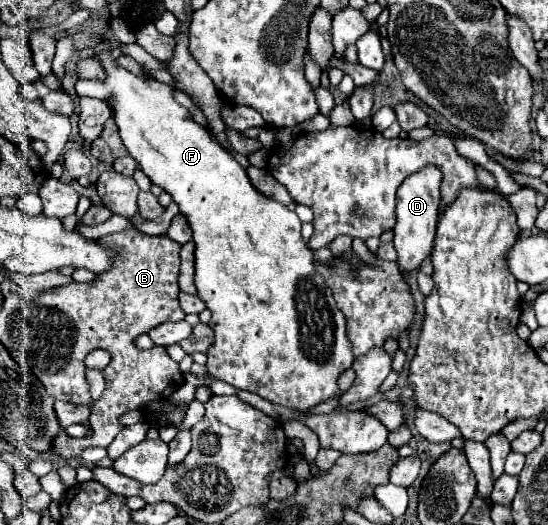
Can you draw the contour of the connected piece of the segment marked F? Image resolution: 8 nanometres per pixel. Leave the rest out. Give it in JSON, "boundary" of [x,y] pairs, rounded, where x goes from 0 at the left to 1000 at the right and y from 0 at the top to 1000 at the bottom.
{"boundary":[[[184,63],[181,70],[184,82],[166,90],[166,97],[188,124],[192,150],[141,150],[137,173],[144,185],[173,185],[199,200],[232,291],[250,307],[254,322],[279,352],[290,352],[312,371],[327,406],[341,417],[356,463],[359,562],[389,596],[381,623],[392,630],[392,650],[389,661],[378,665],[374,695],[381,722],[338,710],[334,737],[308,760],[349,768],[356,760],[356,741],[389,726],[411,726],[429,741],[469,749],[495,768],[546,783],[564,783],[586,764],[615,752],[615,718],[644,691],[641,653],[630,634],[630,604],[611,581],[604,550],[575,516],[575,490],[549,451],[546,413],[527,394],[495,383],[462,360],[447,322],[422,291],[319,192],[312,162],[232,135],[203,109],[203,78],[195,67]]]}

